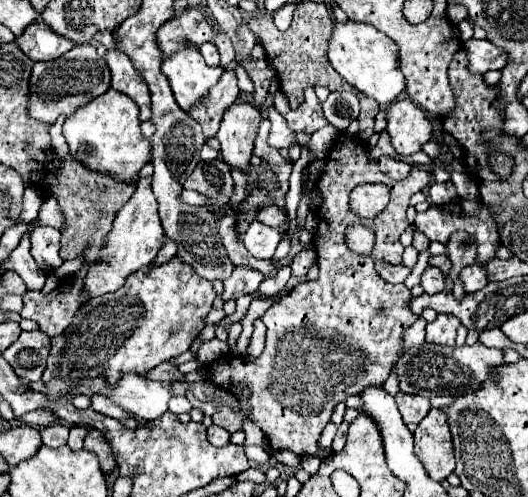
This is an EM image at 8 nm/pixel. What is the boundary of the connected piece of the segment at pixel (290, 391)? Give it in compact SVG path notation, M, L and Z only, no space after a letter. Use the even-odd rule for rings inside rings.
M347 131L339 134L339 141L335 141L327 157L325 177L317 183L325 195L319 207L319 227L313 241L317 257L321 257L319 277L295 285L291 293L265 311L261 319L267 325L267 341L259 357L245 361L245 357L229 353L201 371L203 381L231 393L239 405L239 411L235 411L223 399L209 399L211 405L219 407L217 415L213 415L215 425L225 427L229 433L243 431L245 413L239 385L247 383L249 393L245 401L251 409L251 421L263 429L275 451L291 449L299 457L329 457L329 453L319 453L319 437L323 427L331 421L333 407L343 401L347 393L357 395L365 385L385 383L395 359L399 359L405 347L405 331L417 321L417 315L405 309L405 301L411 295L409 289L383 281L373 269L373 261L377 255L381 261L401 263L403 245L399 243L399 235L409 225L405 217L409 197L431 183L431 173L413 167L407 179L395 181L381 173L377 163L367 159L367 149L361 143L357 136ZM359 183L385 183L393 187L389 205L373 219L357 217L349 207L349 195ZM359 223L375 231L375 251L371 255L357 255L345 243L347 227Z

